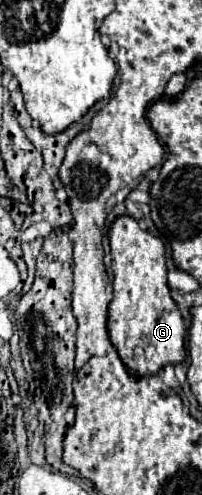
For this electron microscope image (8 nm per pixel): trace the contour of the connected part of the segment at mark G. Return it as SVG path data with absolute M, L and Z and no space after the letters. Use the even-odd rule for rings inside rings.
M121 216L109 230L113 300L109 302L107 330L121 362L135 378L157 374L167 364L185 360L185 324L167 286L165 246L157 236L141 230L139 224Z

